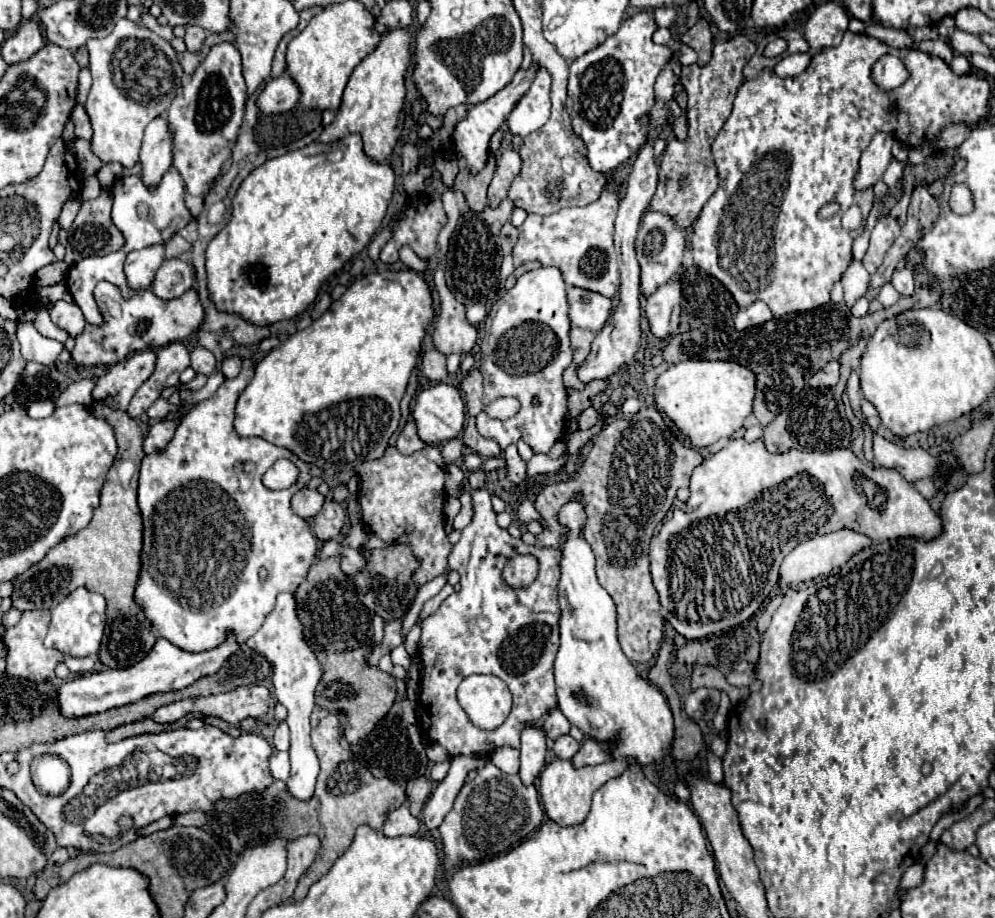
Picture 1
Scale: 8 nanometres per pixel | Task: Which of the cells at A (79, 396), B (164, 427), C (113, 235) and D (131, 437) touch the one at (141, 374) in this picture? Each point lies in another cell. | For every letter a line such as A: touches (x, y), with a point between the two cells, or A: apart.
A: touches (92, 391)
B: apart
C: apart
D: touches (110, 406)

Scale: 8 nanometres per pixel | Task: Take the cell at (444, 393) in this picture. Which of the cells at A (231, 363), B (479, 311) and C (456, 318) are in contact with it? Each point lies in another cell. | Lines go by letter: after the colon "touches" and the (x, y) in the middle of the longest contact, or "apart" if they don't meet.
A: apart
B: apart
C: apart

